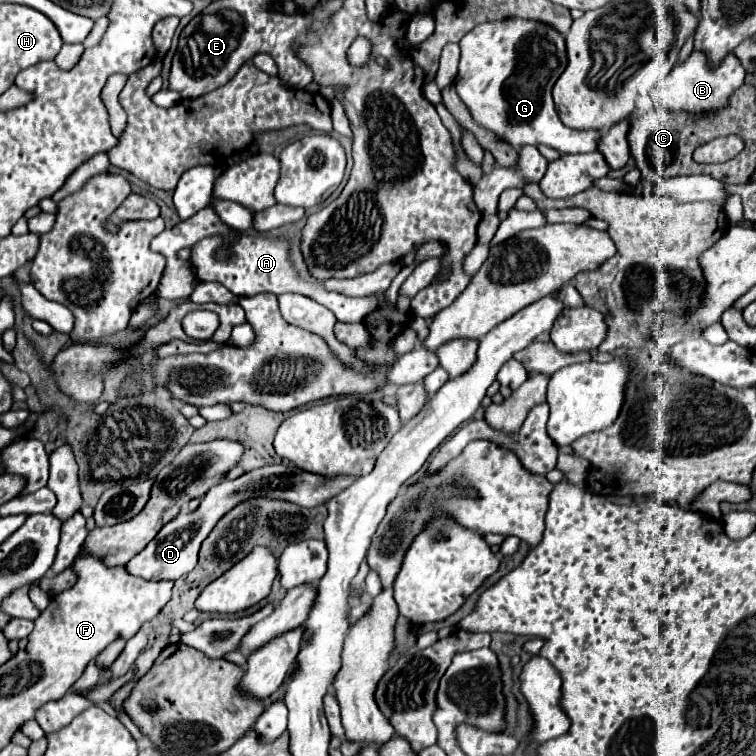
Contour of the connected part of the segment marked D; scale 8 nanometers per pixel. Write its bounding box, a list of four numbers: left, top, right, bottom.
[128,464,356,580]

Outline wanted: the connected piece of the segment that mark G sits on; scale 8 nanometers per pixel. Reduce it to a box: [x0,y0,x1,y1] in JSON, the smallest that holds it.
[454,18,600,154]

